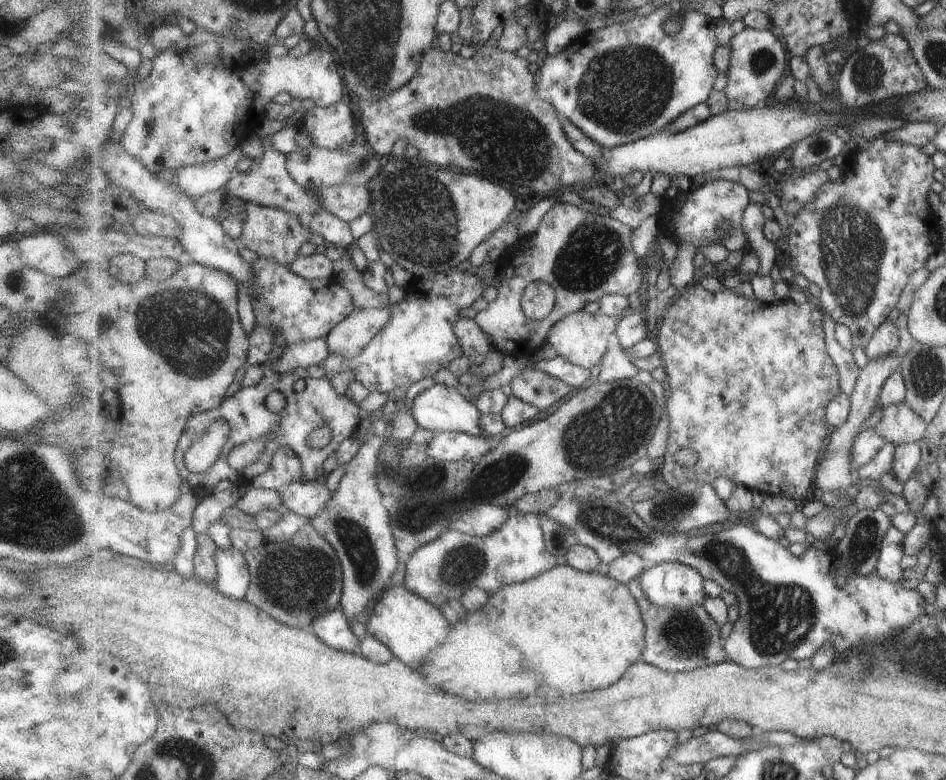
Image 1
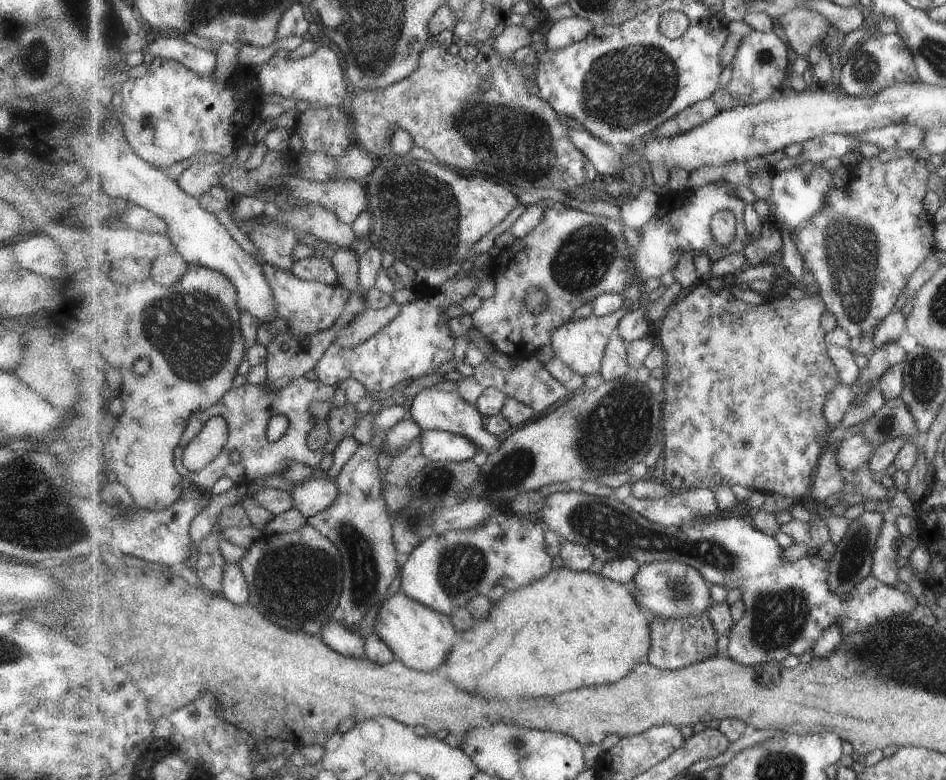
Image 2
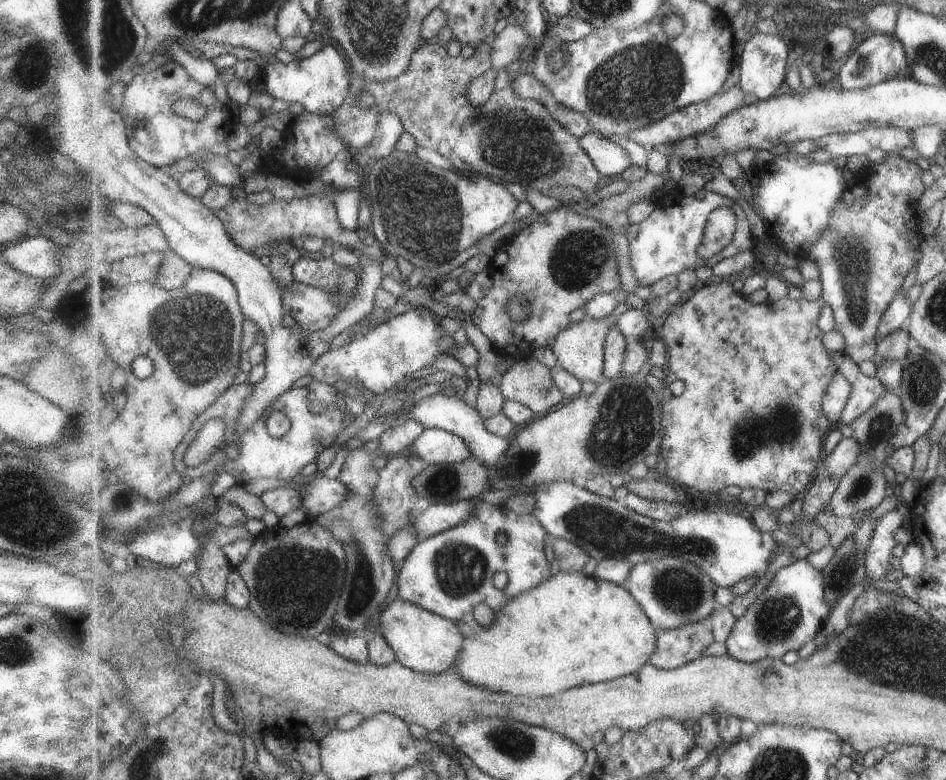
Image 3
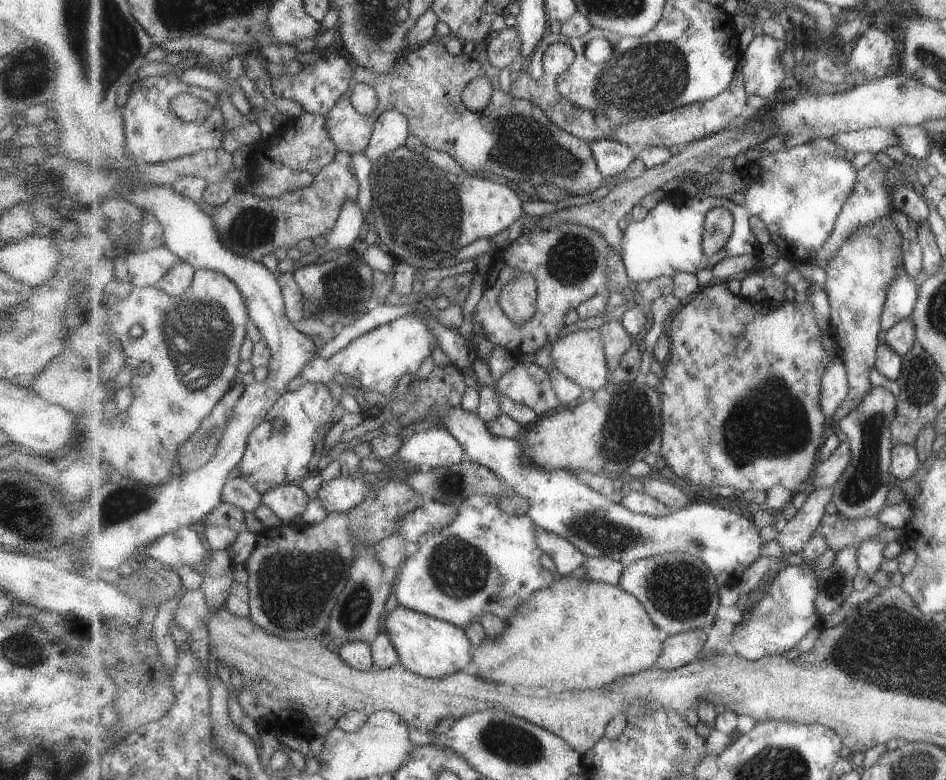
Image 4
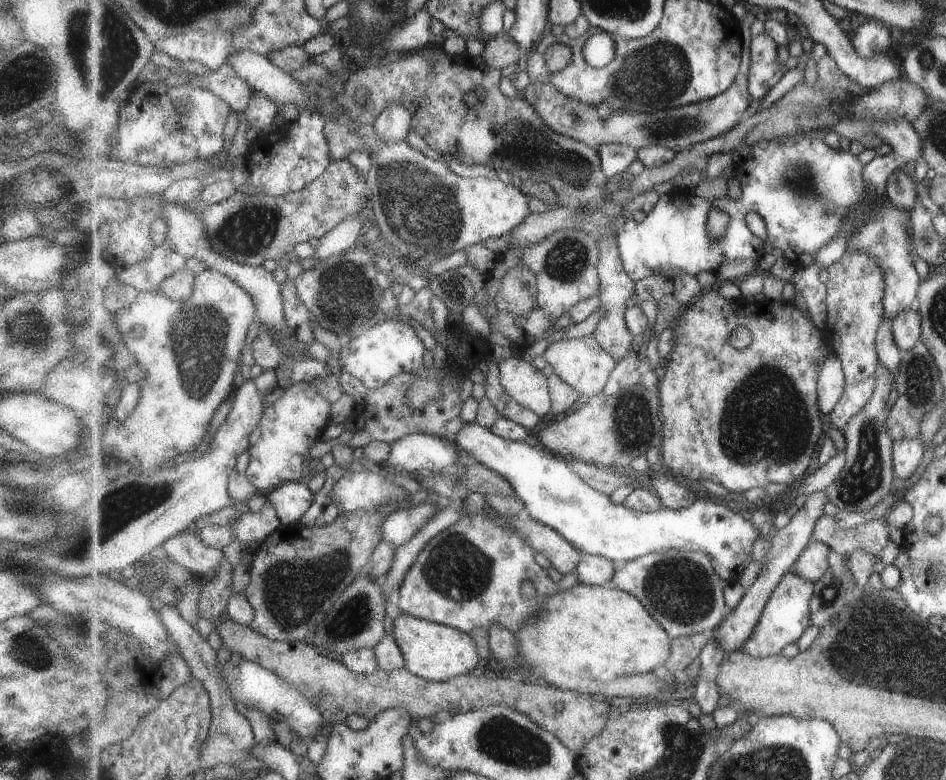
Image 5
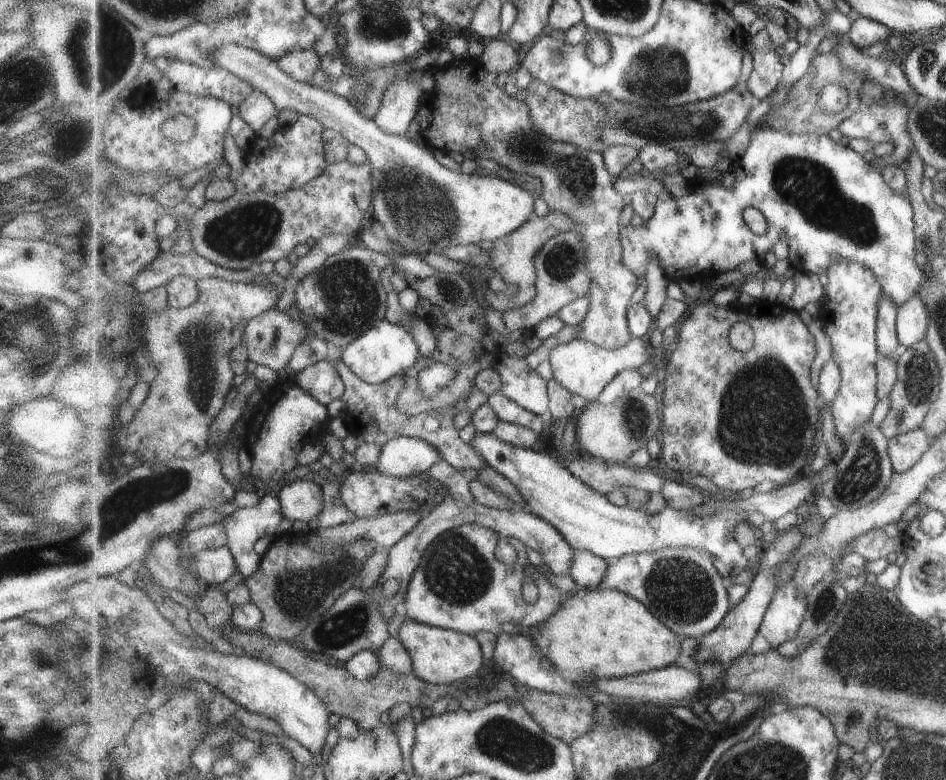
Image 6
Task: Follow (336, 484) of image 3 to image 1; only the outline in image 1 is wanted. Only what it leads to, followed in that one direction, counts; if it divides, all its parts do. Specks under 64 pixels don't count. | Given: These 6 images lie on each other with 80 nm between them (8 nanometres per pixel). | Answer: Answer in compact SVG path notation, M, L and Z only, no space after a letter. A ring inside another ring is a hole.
M324 479L299 481L289 484L281 494L285 510L313 518L321 512L330 500L331 492L327 490Z

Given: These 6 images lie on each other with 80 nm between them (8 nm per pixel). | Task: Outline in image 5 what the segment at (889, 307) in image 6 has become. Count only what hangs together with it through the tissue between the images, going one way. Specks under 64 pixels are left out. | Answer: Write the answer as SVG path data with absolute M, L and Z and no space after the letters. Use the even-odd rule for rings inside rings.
M885 316L884 323L878 330L877 351L880 367L887 369L892 375L896 376L906 351L897 346L893 336L893 325L894 320Z

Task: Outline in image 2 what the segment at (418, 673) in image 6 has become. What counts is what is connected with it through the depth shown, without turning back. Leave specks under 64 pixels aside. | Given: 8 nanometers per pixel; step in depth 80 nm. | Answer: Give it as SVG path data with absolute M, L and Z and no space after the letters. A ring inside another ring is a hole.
M401 591L383 604L374 629L393 650L396 659L408 668L425 672L434 672L447 662L459 642L460 635L450 616L407 598Z

